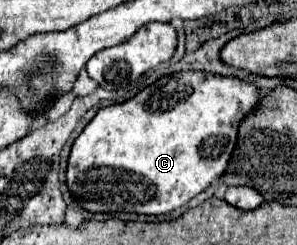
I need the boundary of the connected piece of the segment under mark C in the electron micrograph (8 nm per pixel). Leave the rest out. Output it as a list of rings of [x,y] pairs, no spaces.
[[[181,71],[161,77],[125,103],[99,109],[71,147],[67,165],[71,197],[89,213],[133,211],[139,215],[161,215],[179,209],[225,173],[237,139],[237,121],[257,105],[257,97],[257,87],[235,77]]]

